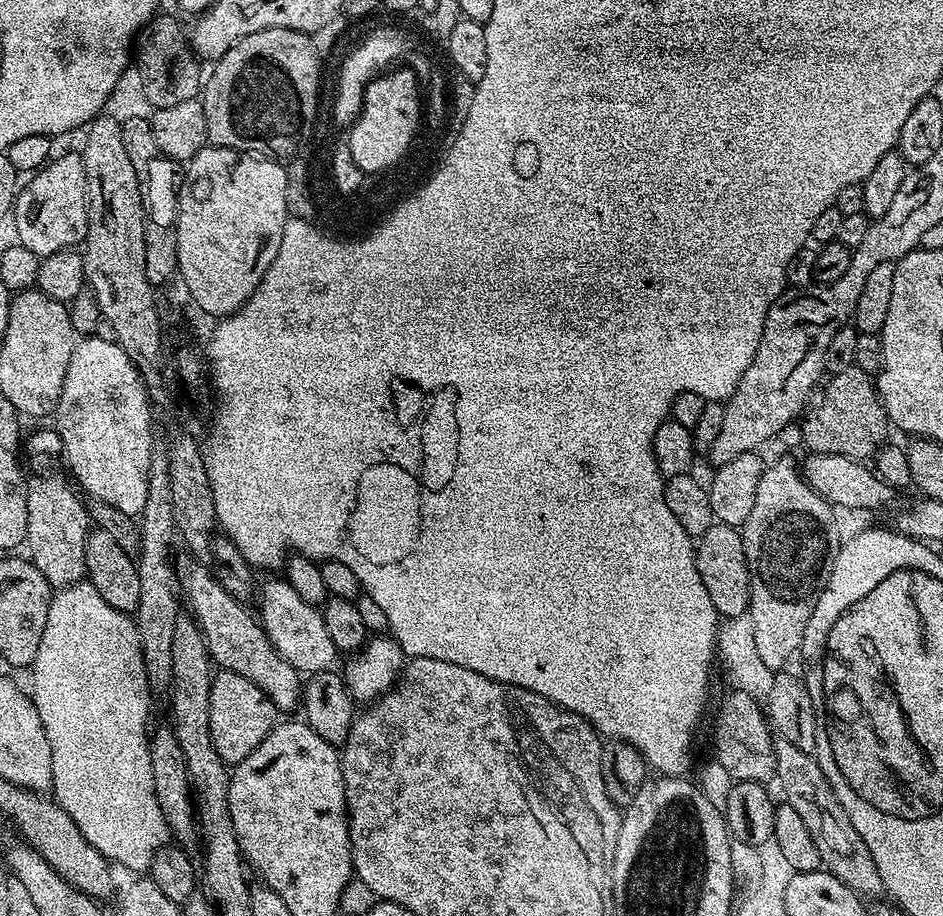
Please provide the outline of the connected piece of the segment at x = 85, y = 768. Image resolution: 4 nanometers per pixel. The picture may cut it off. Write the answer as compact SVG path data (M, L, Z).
M87 582L79 584L69 584L67 588L61 588L49 599L48 613L46 614L46 626L42 630L42 642L38 642L38 654L33 658L30 665L32 671L32 688L30 695L36 709L38 718L42 718L42 726L46 726L46 738L50 738L50 758L52 759L52 786L51 795L57 804L74 818L74 826L78 826L86 842L98 850L101 855L107 857L113 865L121 864L124 868L129 868L132 874L144 874L149 871L152 856L160 848L169 843L170 833L168 823L158 806L158 798L154 794L154 774L152 773L152 763L150 762L150 750L148 749L148 679L146 678L146 666L144 665L144 655L140 645L140 631L136 629L136 621L131 615L122 610L114 610L106 598L94 590L94 586Z

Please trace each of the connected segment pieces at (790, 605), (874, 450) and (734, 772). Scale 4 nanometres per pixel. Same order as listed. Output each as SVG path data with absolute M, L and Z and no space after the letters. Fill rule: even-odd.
M776 460L765 467L762 478L758 482L758 491L754 493L754 507L750 510L750 515L746 517L746 522L739 529L742 538L742 550L746 550L746 566L750 574L750 598L748 599L747 614L753 623L755 649L758 650L759 657L765 662L766 666L773 670L783 669L784 663L793 655L794 657L800 651L800 643L804 637L806 630L806 622L810 622L810 614L814 614L814 606L818 602L818 598L824 593L824 588L828 584L830 578L830 570L836 561L837 551L842 543L842 536L836 533L836 520L832 517L834 513L833 505L823 500L812 487L804 481L801 469L798 464L792 460Z
M853 366L835 373L829 380L832 381L825 386L816 409L803 417L804 444L808 447L807 451L842 454L861 462L875 457L888 440L886 438L888 432L890 433L890 425L888 415L880 405L880 395L876 393L873 377Z
M729 691L729 696L720 704L716 712L716 756L715 763L720 764L733 781L759 780L761 782L771 781L775 773L775 746L773 744L774 733L769 727L768 717L761 701L750 694Z

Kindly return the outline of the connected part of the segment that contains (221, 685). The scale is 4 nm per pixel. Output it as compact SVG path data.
M227 670L217 671L213 675L210 686L210 722L208 725L210 726L214 750L219 752L225 764L229 766L241 764L263 742L266 734L270 734L270 730L275 728L277 723L277 708L274 707L270 698L261 688L254 686L254 682L250 682L250 678L242 678L242 674Z

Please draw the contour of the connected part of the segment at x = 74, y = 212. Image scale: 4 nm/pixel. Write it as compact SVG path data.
M76 151L59 156L49 160L40 171L31 173L29 180L32 181L17 191L16 203L12 205L10 213L11 219L16 219L15 239L26 246L26 250L34 250L34 254L41 258L83 245L88 233L88 183L83 155Z

